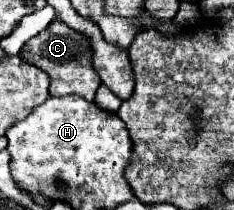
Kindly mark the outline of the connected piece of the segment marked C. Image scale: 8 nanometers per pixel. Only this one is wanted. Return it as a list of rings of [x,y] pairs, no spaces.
[[[53,20],[43,32],[39,32],[37,36],[33,36],[31,40],[27,40],[27,44],[21,48],[19,52],[27,62],[39,66],[41,70],[45,70],[51,76],[51,96],[71,96],[77,94],[85,100],[93,100],[97,88],[101,86],[99,74],[93,68],[93,48],[91,42],[85,34],[65,26],[65,22],[61,20]]]

